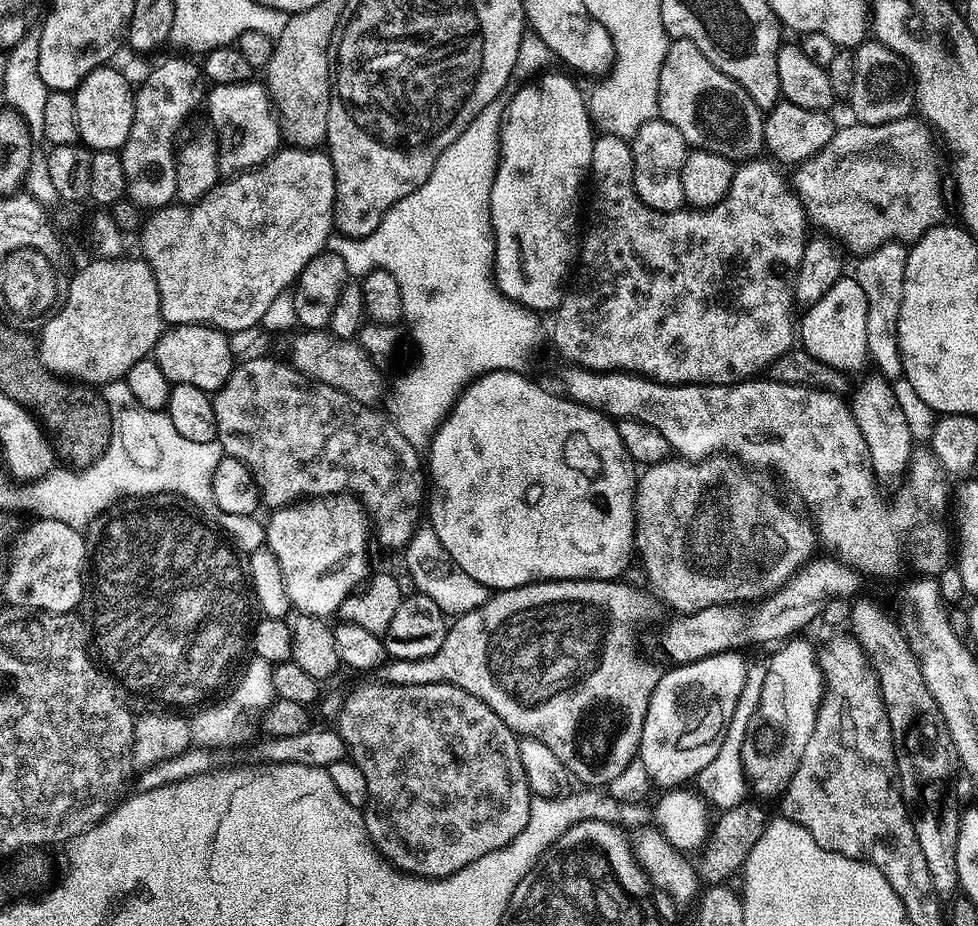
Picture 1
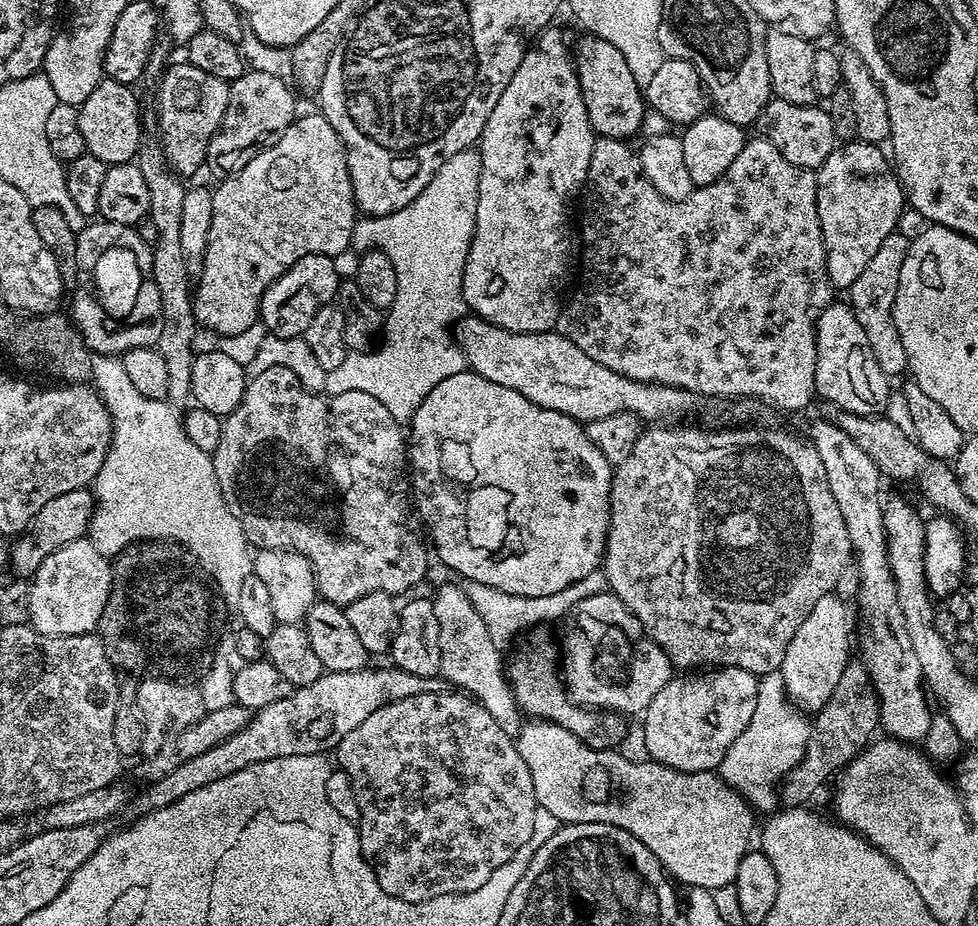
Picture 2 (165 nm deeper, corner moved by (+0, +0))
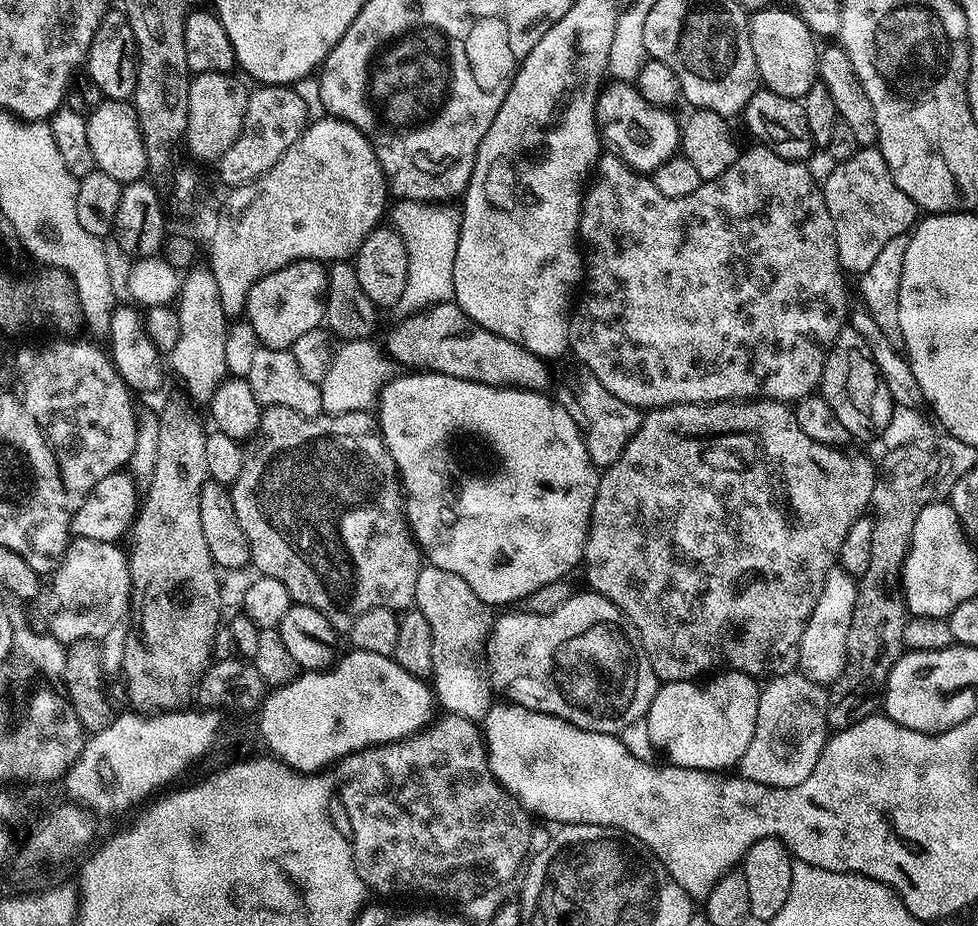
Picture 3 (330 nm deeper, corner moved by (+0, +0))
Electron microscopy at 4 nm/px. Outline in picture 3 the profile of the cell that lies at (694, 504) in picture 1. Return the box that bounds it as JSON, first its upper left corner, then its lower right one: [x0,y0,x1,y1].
[582,398,877,681]

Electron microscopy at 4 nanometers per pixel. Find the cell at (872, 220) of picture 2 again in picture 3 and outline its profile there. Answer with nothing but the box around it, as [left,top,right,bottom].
[822,147,918,274]

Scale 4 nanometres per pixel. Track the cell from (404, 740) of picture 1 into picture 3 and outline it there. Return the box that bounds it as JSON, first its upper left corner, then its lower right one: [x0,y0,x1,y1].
[334,714,534,900]

